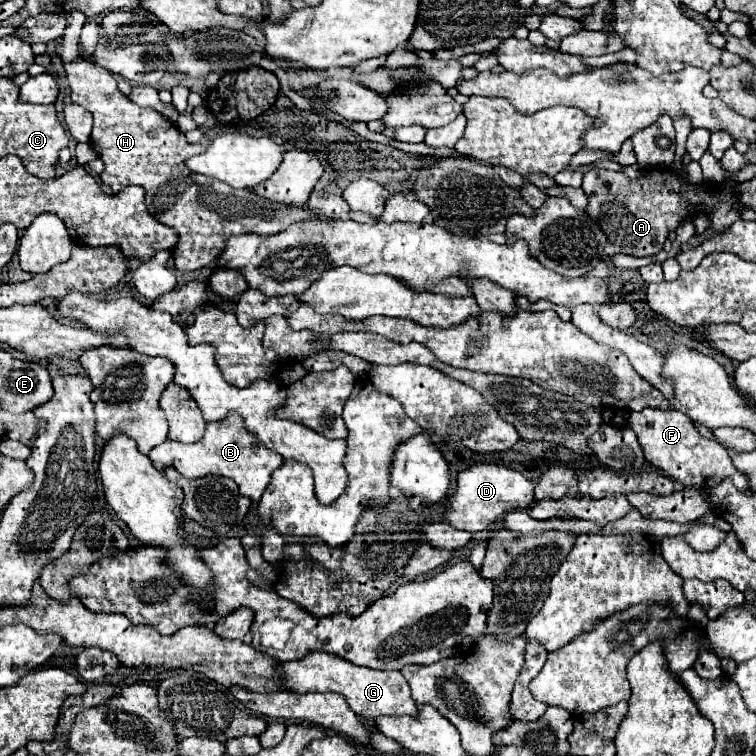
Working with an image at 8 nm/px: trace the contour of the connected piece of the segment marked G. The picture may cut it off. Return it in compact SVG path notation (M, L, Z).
M310 652L310 656L304 656L300 660L284 662L278 666L278 674L282 678L280 686L284 690L306 694L306 692L336 692L342 694L348 702L348 706L368 718L374 720L382 714L416 714L416 704L410 698L410 686L404 680L400 672L392 670L372 670L364 666L356 666L340 656L332 656L328 652Z

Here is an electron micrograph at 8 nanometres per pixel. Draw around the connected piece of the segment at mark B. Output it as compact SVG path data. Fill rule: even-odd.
M224 420L224 422L208 422L206 424L206 434L200 442L194 444L184 444L176 440L166 440L160 446L156 446L150 454L150 460L160 466L174 466L182 476L186 478L202 478L208 474L218 474L218 476L228 476L236 480L240 486L240 494L248 496L250 500L258 502L266 486L270 484L270 476L276 468L282 466L284 458L266 446L258 444L258 440L244 430L244 424L238 420Z

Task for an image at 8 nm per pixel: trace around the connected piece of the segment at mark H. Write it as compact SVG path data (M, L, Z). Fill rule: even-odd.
M76 58L74 62L66 64L66 76L70 82L72 96L70 100L74 104L84 106L92 116L94 116L94 130L90 136L90 146L94 152L104 162L104 172L100 174L100 180L112 188L112 192L120 192L126 186L142 186L146 192L146 206L148 212L162 224L174 228L178 232L178 242L174 248L174 264L180 272L192 272L192 270L202 270L208 268L216 256L224 250L224 244L230 236L236 234L258 234L258 236L270 236L276 232L282 232L290 228L292 224L298 224L300 220L308 220L312 216L326 220L328 216L318 214L316 210L310 210L308 204L300 208L284 208L284 204L270 204L270 200L264 200L262 196L256 196L254 190L236 190L216 178L208 178L202 174L194 174L188 166L186 160L204 152L210 146L210 138L202 138L196 144L190 144L186 136L178 130L176 124L170 120L164 120L154 108L142 108L130 102L124 94L120 94L116 86L116 78L106 70L98 68L96 64L86 62L84 58Z

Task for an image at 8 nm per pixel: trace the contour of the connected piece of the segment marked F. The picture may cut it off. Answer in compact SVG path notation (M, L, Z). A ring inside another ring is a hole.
M646 408L642 412L632 412L628 426L636 432L638 442L644 448L646 460L652 466L656 466L658 470L662 470L666 476L670 476L672 480L678 480L684 486L712 488L720 480L730 478L738 490L746 492L750 488L748 478L742 472L736 472L728 452L720 444L702 438L696 432L694 422L686 414L682 414L678 410Z

